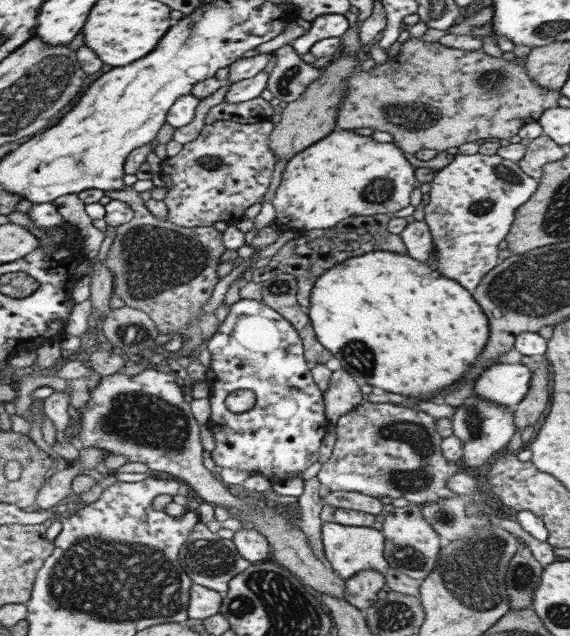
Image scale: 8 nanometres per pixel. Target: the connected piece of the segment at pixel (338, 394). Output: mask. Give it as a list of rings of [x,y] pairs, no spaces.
[[[342,369],[331,372],[327,389],[322,392],[325,418],[334,425],[336,419],[364,401],[357,382]]]

